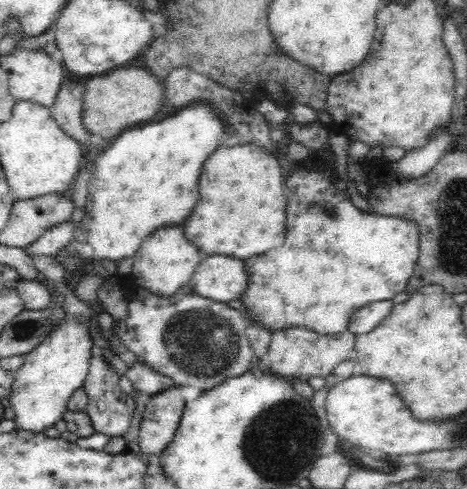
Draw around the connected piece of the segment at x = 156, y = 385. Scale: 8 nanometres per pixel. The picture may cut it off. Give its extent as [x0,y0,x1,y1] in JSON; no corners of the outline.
[126,360,180,396]

